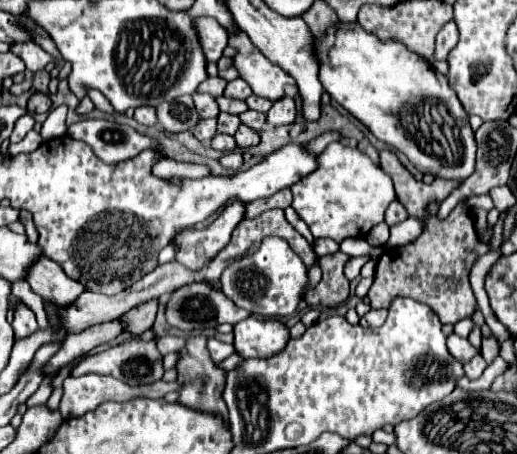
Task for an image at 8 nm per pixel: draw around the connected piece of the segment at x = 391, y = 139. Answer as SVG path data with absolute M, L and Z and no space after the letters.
M338 23L336 27L328 29L322 39L316 39L316 53L320 57L320 81L332 99L336 99L360 123L364 123L376 139L404 153L420 173L458 181L474 173L476 141L468 123L468 115L462 109L458 95L448 87L446 77L432 69L424 57L410 53L402 43L382 43L372 33L366 33L362 27L358 27L358 23L354 23L354 27L352 23Z

